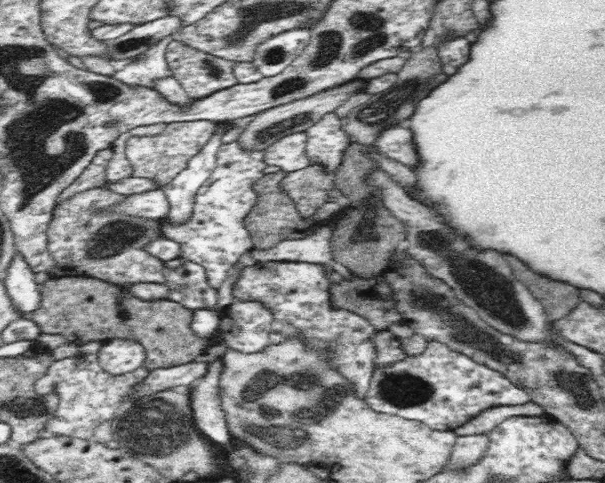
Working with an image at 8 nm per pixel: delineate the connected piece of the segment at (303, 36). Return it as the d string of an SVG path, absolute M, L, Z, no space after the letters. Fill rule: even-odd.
M307 26L271 36L255 48L257 52L253 54L253 64L263 74L263 78L277 76L285 72L293 64L293 60L301 56L301 52L305 52L309 42L311 42L311 28Z

